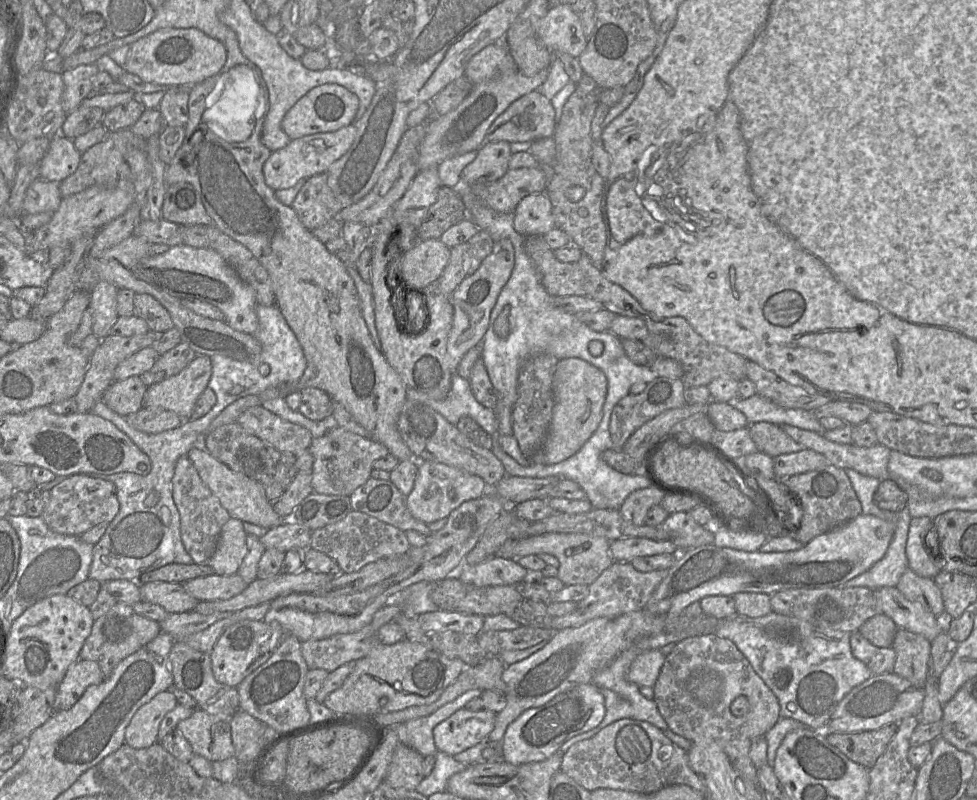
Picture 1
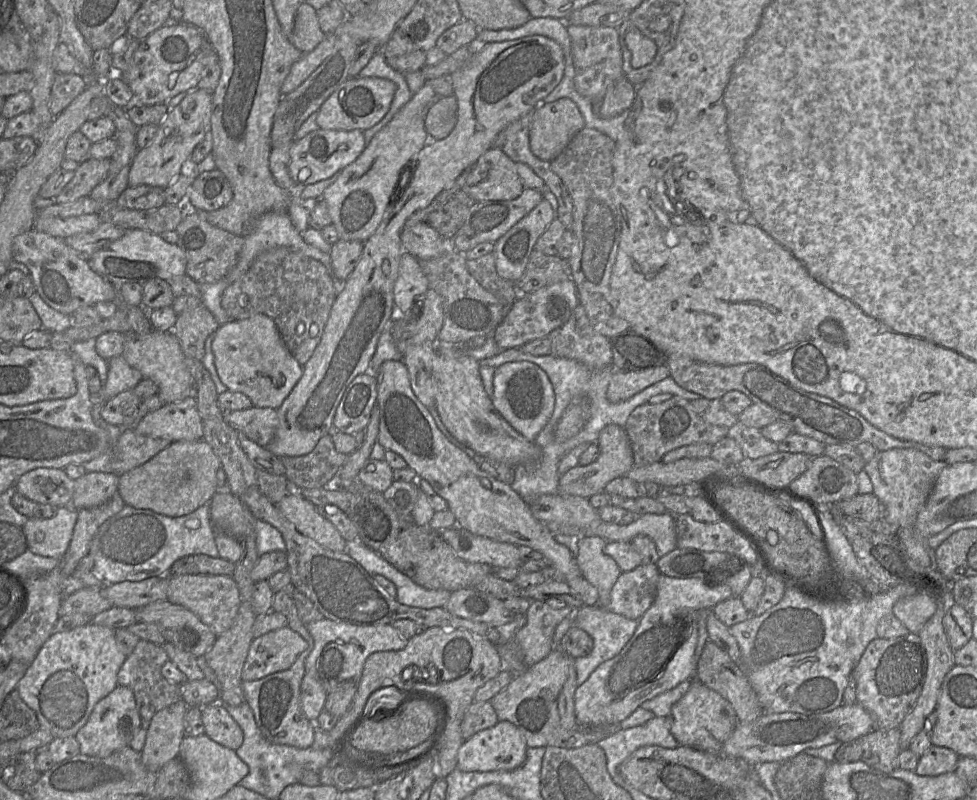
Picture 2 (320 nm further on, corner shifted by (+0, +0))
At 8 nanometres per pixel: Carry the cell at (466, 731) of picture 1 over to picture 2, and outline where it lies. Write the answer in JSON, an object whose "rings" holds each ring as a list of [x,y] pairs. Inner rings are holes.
{"rings":[[[498,721],[493,727],[481,730],[464,740],[457,754],[456,768],[463,772],[512,771],[524,764],[528,746],[522,732],[509,721]]]}

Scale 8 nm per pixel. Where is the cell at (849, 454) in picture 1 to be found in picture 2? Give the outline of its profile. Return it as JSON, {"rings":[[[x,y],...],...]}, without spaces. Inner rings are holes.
{"rings":[[[893,448],[877,451],[864,466],[864,471],[873,485],[873,494],[884,505],[884,521],[896,529],[909,557],[923,567],[933,567],[934,564],[929,557],[930,548],[927,542],[929,537],[921,535],[916,530],[915,521],[932,492],[940,472],[946,465],[944,460],[932,460],[915,448]]]}

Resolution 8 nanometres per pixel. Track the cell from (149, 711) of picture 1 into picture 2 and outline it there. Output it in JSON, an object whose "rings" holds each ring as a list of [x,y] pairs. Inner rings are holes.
{"rings":[[[183,700],[158,711],[146,729],[146,740],[141,751],[141,760],[151,771],[179,756],[183,739],[183,722],[187,704]]]}

